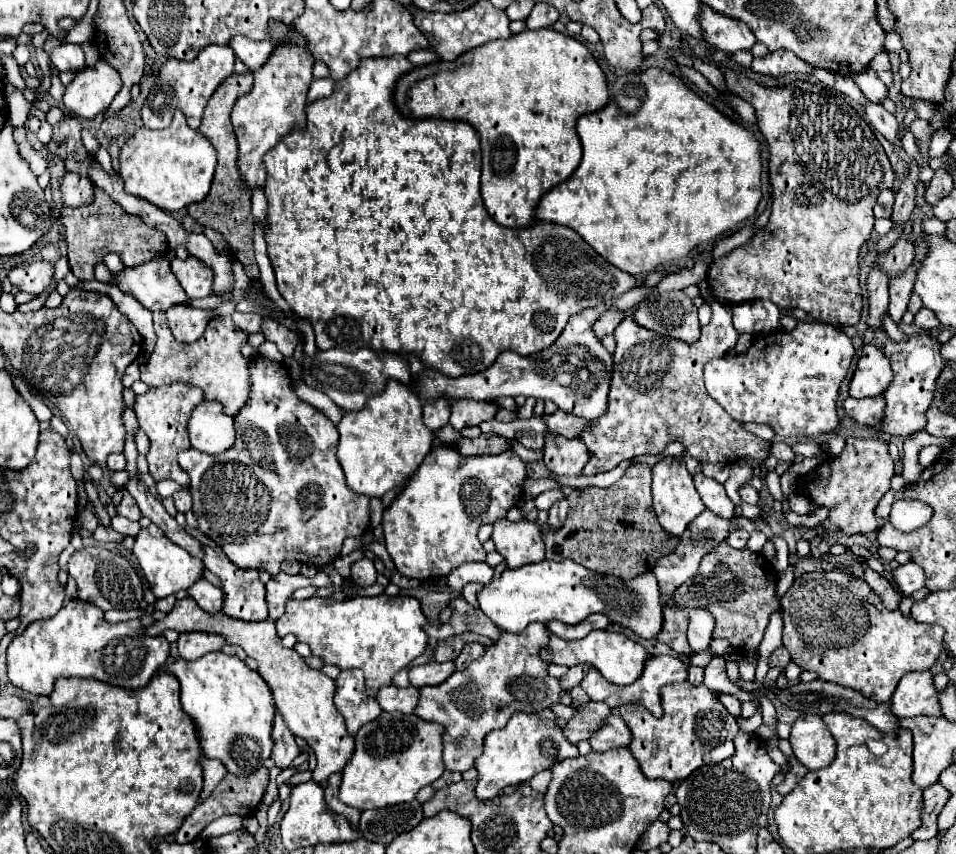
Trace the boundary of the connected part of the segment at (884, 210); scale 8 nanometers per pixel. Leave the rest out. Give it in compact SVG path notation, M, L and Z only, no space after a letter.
M887 189L879 195L877 203L875 203L875 217L883 219L883 217L891 217L893 213L893 201L895 201L895 191Z

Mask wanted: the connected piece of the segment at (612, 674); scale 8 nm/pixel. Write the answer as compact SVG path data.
M605 629L605 631L591 631L585 639L579 639L579 641L563 641L561 637L551 635L551 641L541 651L541 657L545 661L549 661L549 663L565 665L565 667L573 667L573 665L579 665L579 663L589 663L607 681L611 681L615 685L629 685L629 683L633 683L633 681L639 679L649 653L639 643L635 643L633 639L629 639L627 635Z

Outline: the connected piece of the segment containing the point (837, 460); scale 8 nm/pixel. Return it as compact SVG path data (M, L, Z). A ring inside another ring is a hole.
M849 437L841 455L829 457L827 461L821 461L807 475L797 477L795 493L807 497L817 507L827 507L831 523L839 531L843 531L845 535L857 535L857 533L867 535L867 533L879 529L879 517L875 515L875 507L877 507L879 499L889 491L891 477L895 475L893 469L895 469L895 463L893 463L893 459L889 455L889 443L885 439L881 439L881 437L871 437L871 439L853 439L853 437Z

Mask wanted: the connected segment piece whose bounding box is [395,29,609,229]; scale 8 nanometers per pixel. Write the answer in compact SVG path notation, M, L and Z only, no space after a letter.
M539 29L539 31L523 31L519 35L513 35L509 37L507 41L505 39L499 39L499 41L491 41L487 45L481 45L481 47L475 47L471 49L469 53L465 53L463 57L459 57L455 63L465 63L465 65L457 65L457 67L447 67L443 69L443 63L439 65L439 69L433 67L417 67L415 71L411 71L409 75L405 75L399 83L397 83L397 89L395 89L395 103L397 103L397 109L405 115L405 117L411 117L411 119L425 119L425 117L439 117L439 119L457 119L457 121L467 121L469 125L473 125L479 135L481 135L481 151L483 151L483 173L481 173L481 195L483 195L483 201L485 201L485 207L489 211L489 215L503 227L511 227L511 229L523 229L523 227L529 227L535 219L535 209L539 205L539 199L549 191L553 189L555 185L567 181L571 177L571 173L577 169L579 161L581 161L581 141L577 137L577 131L575 131L575 123L581 115L585 113L595 113L599 109L603 109L607 103L609 103L609 89L607 89L607 79L605 79L605 73L601 71L601 67L597 65L597 61L593 59L593 55L589 53L589 49L579 43L577 39L569 37L569 35L563 35L563 33L557 33L553 29Z

